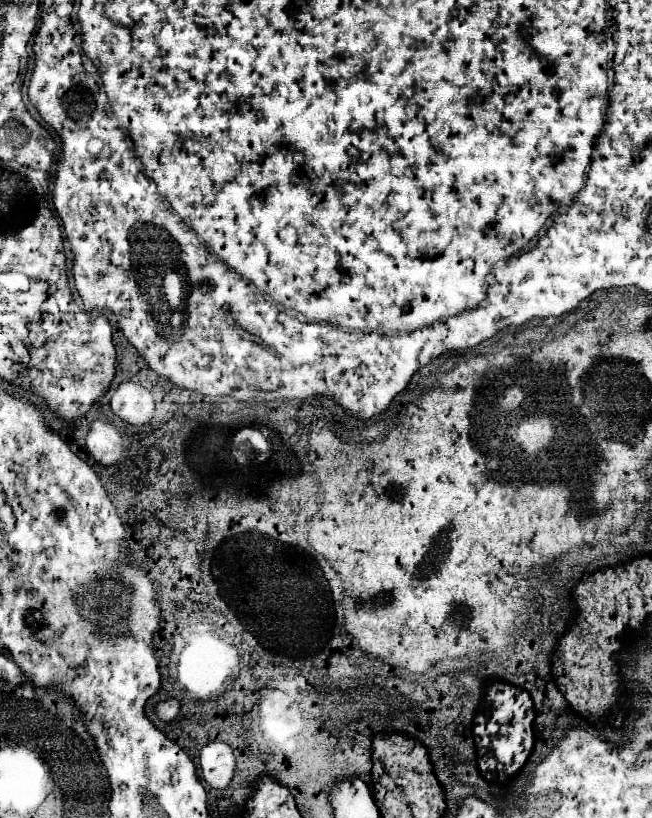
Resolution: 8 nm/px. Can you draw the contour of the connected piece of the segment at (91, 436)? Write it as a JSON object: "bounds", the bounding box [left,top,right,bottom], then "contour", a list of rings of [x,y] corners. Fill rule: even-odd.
{"bounds":[86,419,122,465],"contour":[[[96,419],[90,427],[86,443],[90,455],[104,465],[112,465],[122,459],[122,435],[110,421]]]}

